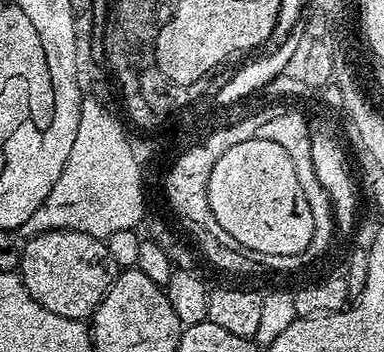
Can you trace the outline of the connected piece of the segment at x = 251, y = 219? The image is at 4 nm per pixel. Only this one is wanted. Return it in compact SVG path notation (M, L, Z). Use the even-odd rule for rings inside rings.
M254 137L229 148L216 160L207 194L216 220L244 248L267 256L292 256L309 251L314 235L312 208L308 208L296 168L292 168L292 160L280 144Z

